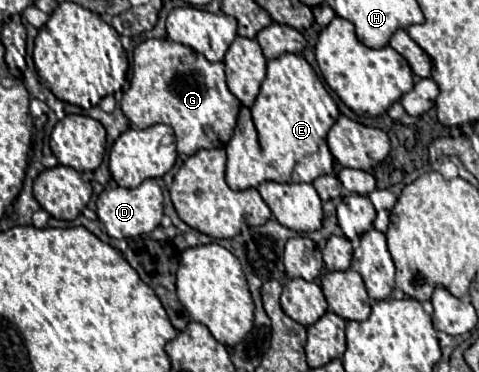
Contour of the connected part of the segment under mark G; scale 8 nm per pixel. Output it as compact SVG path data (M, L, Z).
M147 39L135 49L133 79L123 93L121 109L137 129L159 123L169 125L175 131L177 151L191 157L199 149L215 149L229 143L241 103L227 89L223 63L209 63L203 55L169 39Z

